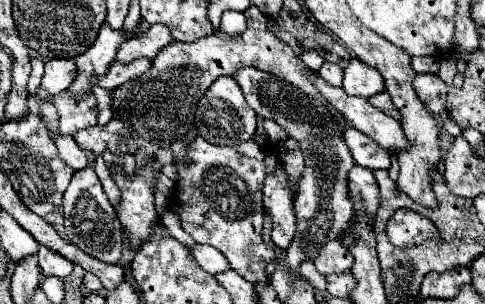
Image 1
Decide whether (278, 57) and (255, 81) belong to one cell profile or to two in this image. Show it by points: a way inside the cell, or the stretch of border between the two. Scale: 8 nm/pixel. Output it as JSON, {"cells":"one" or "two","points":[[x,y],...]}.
{"cells":"two","points":[[232,76],[239,68],[252,66],[260,71],[270,72],[272,75],[278,76],[281,80],[292,84],[303,94],[314,99]]}

